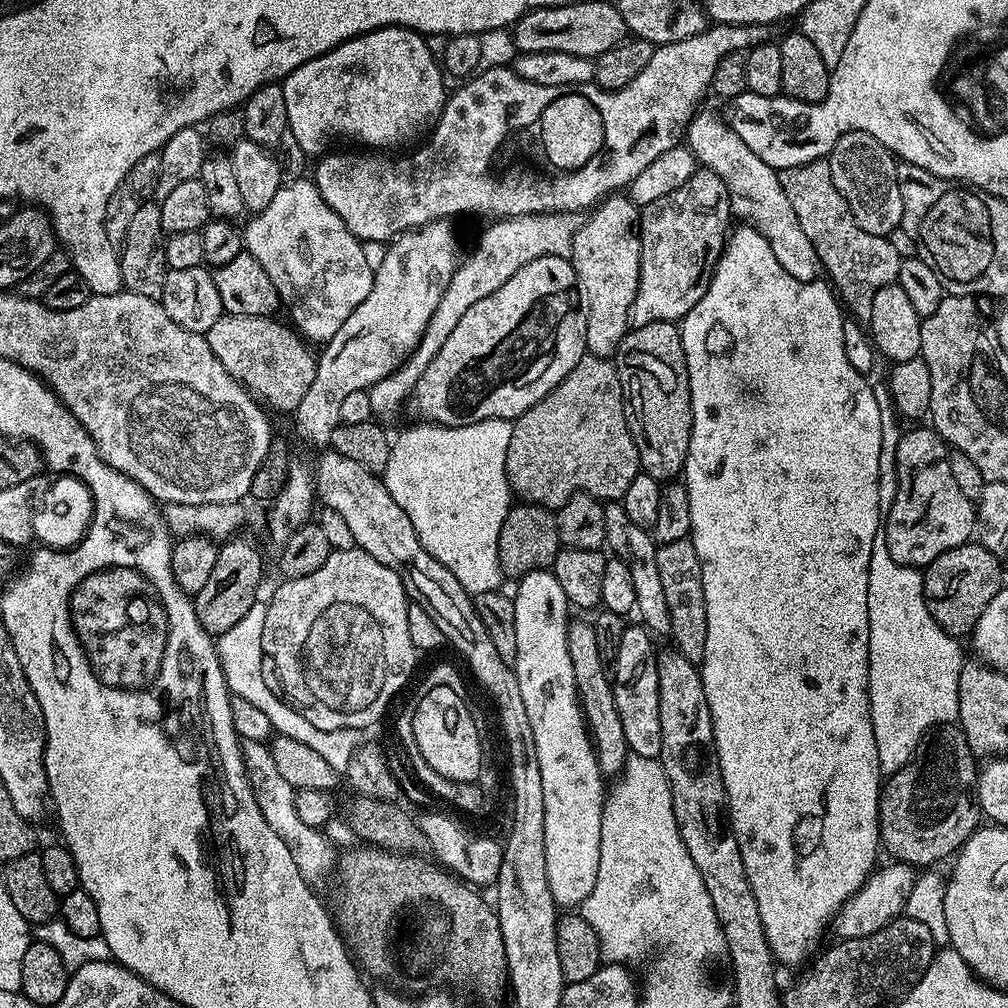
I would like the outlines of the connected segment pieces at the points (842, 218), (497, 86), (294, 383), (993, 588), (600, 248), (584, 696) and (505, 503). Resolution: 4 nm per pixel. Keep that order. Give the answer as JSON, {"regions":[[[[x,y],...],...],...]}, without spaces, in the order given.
{"regions":[[[[827,159],[781,168],[779,173],[782,190],[786,190],[786,198],[790,198],[790,206],[794,206],[794,214],[798,214],[806,238],[810,238],[814,246],[819,267],[828,271],[827,279],[834,285],[843,307],[849,313],[852,311],[857,321],[868,321],[870,306],[874,306],[874,294],[878,294],[882,286],[896,283],[901,261],[898,250],[894,250],[888,237],[862,230],[847,198],[840,193],[838,186],[834,186]]],[[[713,23],[711,26],[704,29],[703,32],[694,34],[690,38],[685,40],[679,40],[673,44],[661,44],[656,49],[654,58],[650,58],[650,62],[646,62],[646,70],[642,70],[642,74],[638,74],[638,78],[634,78],[634,82],[630,82],[626,86],[622,86],[617,92],[610,92],[607,88],[600,87],[599,84],[595,82],[589,82],[587,84],[535,84],[530,82],[526,77],[520,76],[514,71],[511,67],[507,68],[485,68],[483,70],[477,71],[475,75],[471,78],[465,79],[464,84],[456,93],[449,95],[444,102],[444,108],[440,111],[438,119],[435,121],[434,127],[431,129],[432,137],[428,140],[428,145],[425,148],[420,148],[416,153],[413,154],[412,160],[404,160],[400,165],[397,166],[392,160],[376,160],[371,164],[366,157],[363,156],[360,152],[336,152],[333,156],[328,156],[329,154],[324,154],[315,161],[316,164],[316,176],[314,175],[314,183],[316,189],[322,194],[322,198],[326,203],[334,209],[339,216],[342,218],[342,222],[346,222],[348,229],[356,235],[357,238],[362,242],[369,242],[368,240],[384,240],[383,242],[391,241],[393,238],[406,233],[411,232],[415,229],[422,227],[423,224],[430,224],[434,220],[442,220],[445,218],[453,218],[452,216],[460,216],[463,212],[477,212],[480,216],[490,216],[488,218],[503,218],[503,217],[513,217],[513,216],[524,216],[524,215],[538,215],[540,213],[561,213],[561,212],[573,212],[579,213],[580,208],[585,208],[585,210],[591,209],[593,205],[597,203],[601,198],[607,197],[609,194],[615,193],[617,190],[624,190],[631,185],[631,182],[634,178],[638,178],[638,174],[642,174],[642,170],[646,170],[646,166],[650,166],[650,162],[654,162],[654,158],[658,158],[662,154],[666,154],[666,150],[677,147],[685,139],[687,130],[688,130],[688,121],[692,119],[694,113],[697,111],[700,99],[705,95],[709,95],[712,79],[714,78],[714,70],[718,70],[718,62],[722,62],[722,58],[726,58],[730,54],[735,52],[747,53],[748,49],[758,46],[759,44],[765,43],[769,39],[768,32],[770,32],[769,25],[766,24],[717,24]]],[[[225,314],[210,326],[206,339],[210,350],[214,350],[214,358],[218,358],[233,380],[243,385],[257,401],[273,404],[278,411],[292,414],[306,390],[310,390],[310,382],[314,382],[318,356],[307,348],[309,345],[299,331],[285,324],[266,316]]],[[[969,542],[954,550],[946,550],[946,554],[938,554],[934,562],[927,564],[922,572],[924,597],[930,614],[943,632],[957,638],[967,637],[971,633],[986,606],[990,606],[1002,587],[1000,564],[1001,557],[995,556],[979,542]]],[[[612,194],[601,199],[591,209],[589,220],[585,219],[573,235],[573,248],[570,257],[572,268],[578,278],[580,287],[580,305],[586,314],[586,349],[591,355],[612,358],[616,349],[630,330],[628,319],[634,306],[634,298],[638,290],[640,277],[640,237],[637,224],[641,209],[628,194]]],[[[584,620],[578,621],[577,624],[576,621],[569,623],[568,649],[570,666],[574,666],[576,694],[580,698],[580,710],[584,713],[584,722],[588,725],[596,749],[596,761],[605,777],[615,777],[623,772],[624,763],[627,762],[630,753],[626,734],[622,730],[622,718],[618,718],[618,710],[614,706],[614,690],[609,673],[606,671],[606,661],[600,653],[596,629],[589,621],[588,624]]],[[[483,420],[482,422],[474,422],[466,426],[454,426],[453,428],[448,428],[445,424],[420,422],[417,428],[408,428],[397,440],[395,437],[391,441],[388,461],[382,473],[386,490],[390,490],[390,498],[394,498],[394,502],[398,502],[398,506],[402,506],[402,510],[406,510],[406,518],[410,518],[410,522],[414,526],[424,549],[434,558],[438,558],[438,562],[442,562],[442,566],[446,566],[446,570],[450,570],[450,574],[454,574],[454,578],[458,578],[458,582],[462,582],[462,586],[470,594],[495,592],[501,587],[502,573],[500,559],[498,558],[498,534],[502,534],[502,522],[506,518],[510,507],[510,501],[508,501],[510,489],[508,475],[506,475],[506,450],[510,446],[511,433],[512,424],[507,420]]]]}

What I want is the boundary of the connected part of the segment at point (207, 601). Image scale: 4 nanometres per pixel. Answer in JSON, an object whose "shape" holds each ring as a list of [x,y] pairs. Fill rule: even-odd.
{"shape":[[[232,538],[225,548],[221,547],[216,554],[214,574],[210,574],[210,582],[195,593],[194,603],[201,626],[208,631],[209,636],[218,638],[230,626],[234,626],[250,610],[250,606],[258,603],[256,596],[260,592],[260,579],[264,576],[264,564],[260,561],[260,552],[248,540]]]}

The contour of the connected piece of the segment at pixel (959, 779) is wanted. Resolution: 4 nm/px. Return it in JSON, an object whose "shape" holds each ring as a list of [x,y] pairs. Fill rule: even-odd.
{"shape":[[[940,726],[935,730],[928,733],[923,740],[920,741],[919,746],[916,748],[915,754],[910,758],[910,762],[906,762],[906,766],[902,766],[897,772],[891,773],[887,777],[888,785],[883,785],[882,791],[878,796],[878,840],[884,848],[889,852],[893,861],[901,864],[910,864],[919,866],[919,864],[928,864],[924,866],[932,866],[935,860],[944,860],[948,855],[951,857],[953,854],[959,853],[963,848],[964,843],[970,839],[973,832],[976,831],[978,825],[982,820],[982,813],[978,807],[978,801],[974,795],[976,786],[976,777],[978,775],[978,760],[972,754],[972,747],[966,742],[966,734],[958,726]]]}

